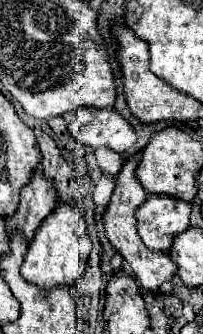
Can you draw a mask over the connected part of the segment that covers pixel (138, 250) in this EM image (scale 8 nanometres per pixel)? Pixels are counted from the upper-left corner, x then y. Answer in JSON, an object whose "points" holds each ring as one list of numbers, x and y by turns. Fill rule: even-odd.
{"points":[[127,159,123,163,123,169,121,173,117,175,117,181,115,181,115,191,111,195,111,203,105,211,105,235,107,239,111,241,111,245,123,255,123,259,131,265,131,271,133,271,133,277,139,281,141,289,149,291,149,293,155,293,157,297,161,297,161,285,165,281,173,281,175,273,177,273,177,265,165,257,163,253,153,253,149,251,139,233,137,233,137,207,141,207,141,203,145,203,147,199,147,193,145,189,141,187,141,183,137,183,137,177,135,177,135,167,137,167,137,161,135,159]]}

